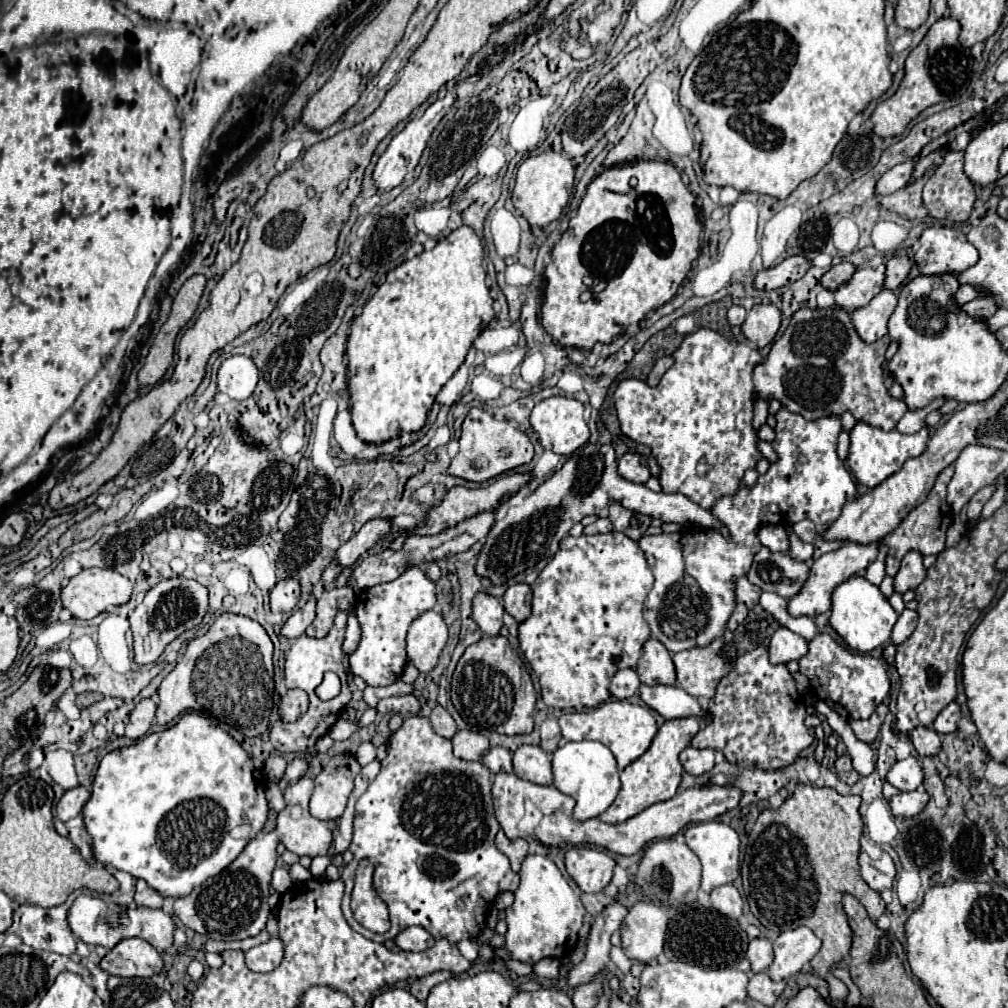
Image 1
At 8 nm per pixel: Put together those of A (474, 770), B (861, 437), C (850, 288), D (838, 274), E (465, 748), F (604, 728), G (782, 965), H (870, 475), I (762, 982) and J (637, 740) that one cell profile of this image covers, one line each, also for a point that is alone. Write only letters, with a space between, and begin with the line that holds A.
A
B H
C
D
E
F J
G
I

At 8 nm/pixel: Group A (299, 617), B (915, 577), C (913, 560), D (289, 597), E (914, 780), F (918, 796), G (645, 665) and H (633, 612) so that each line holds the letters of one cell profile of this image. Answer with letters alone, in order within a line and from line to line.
A
B C
D
E
F
G
H

